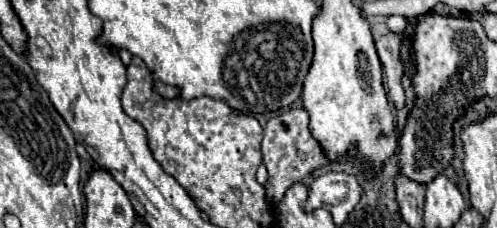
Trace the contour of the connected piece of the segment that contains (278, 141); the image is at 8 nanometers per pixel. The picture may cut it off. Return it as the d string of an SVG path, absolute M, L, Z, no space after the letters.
M290 109L278 117L272 117L264 129L264 139L262 139L262 159L268 169L268 183L264 185L266 189L266 199L276 205L284 197L284 191L292 187L292 183L302 181L308 177L314 169L328 165L326 155L322 153L320 145L308 131L308 113L304 109Z

